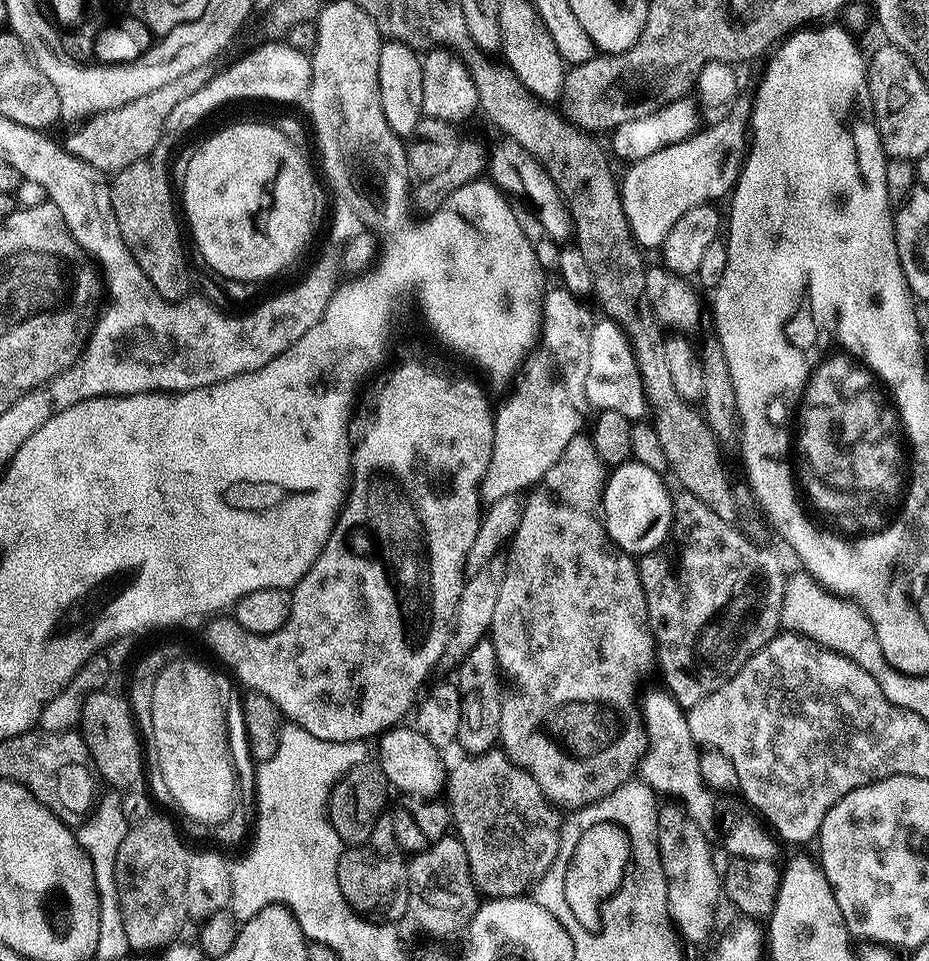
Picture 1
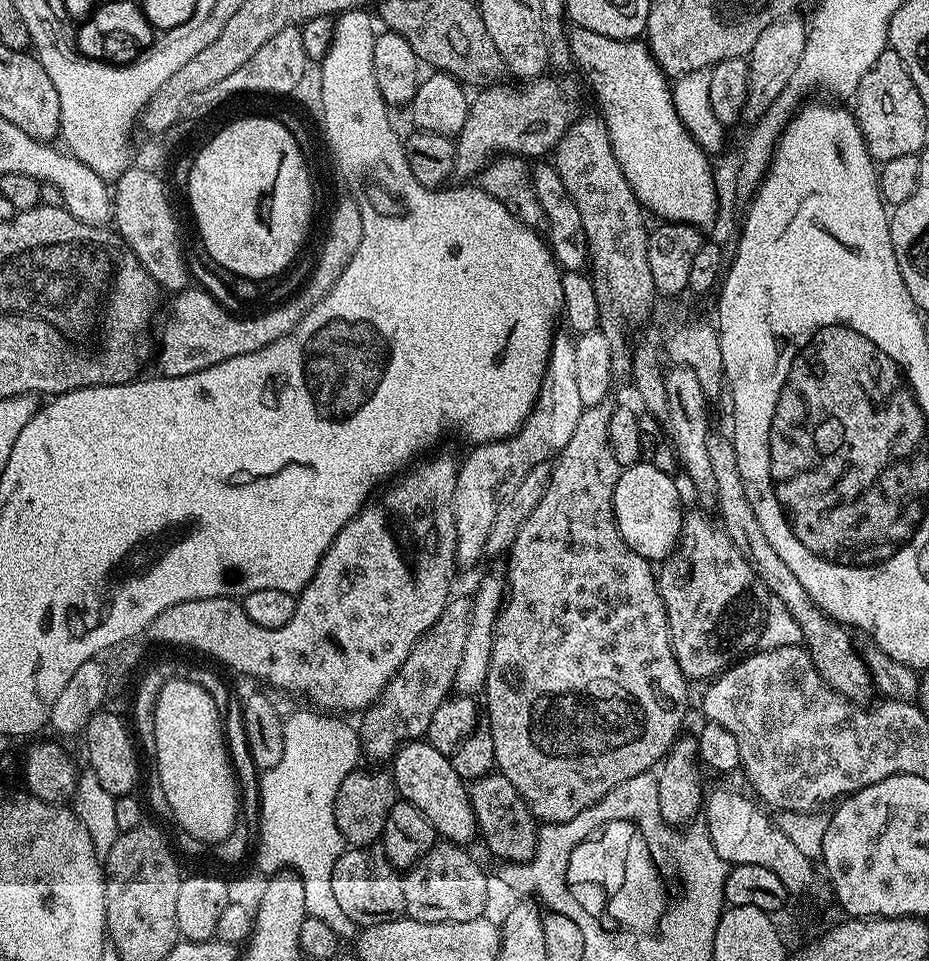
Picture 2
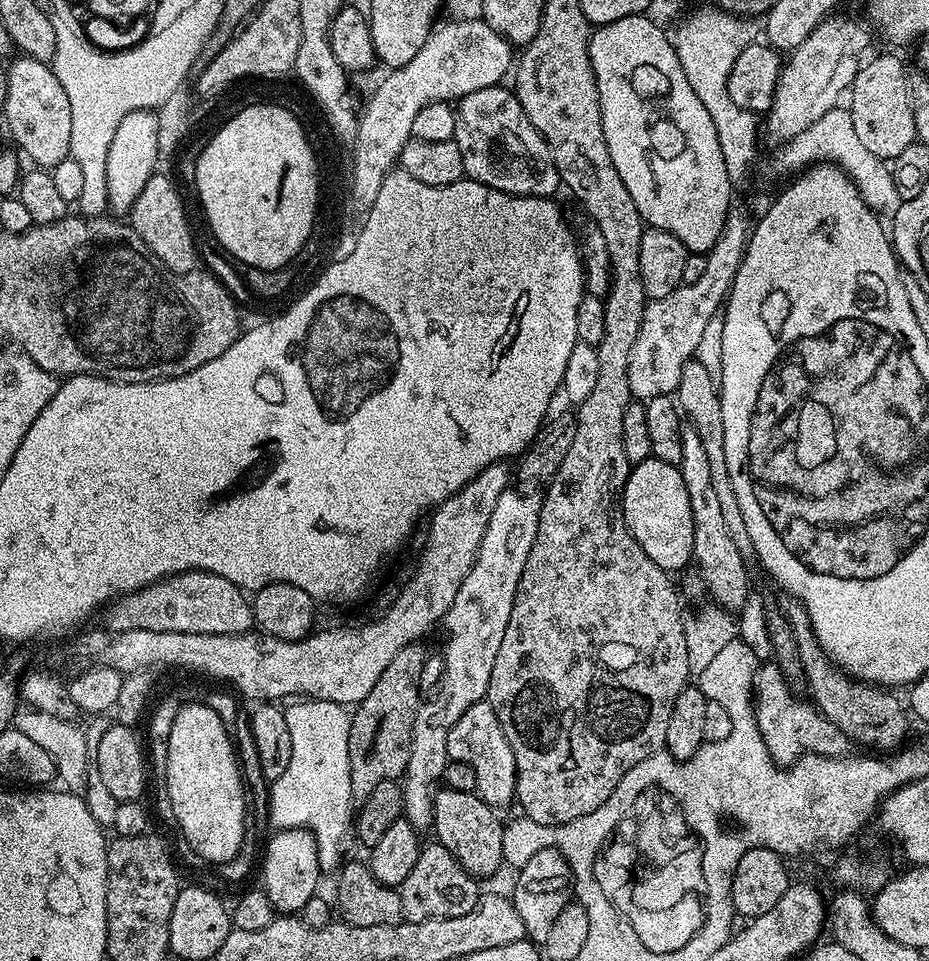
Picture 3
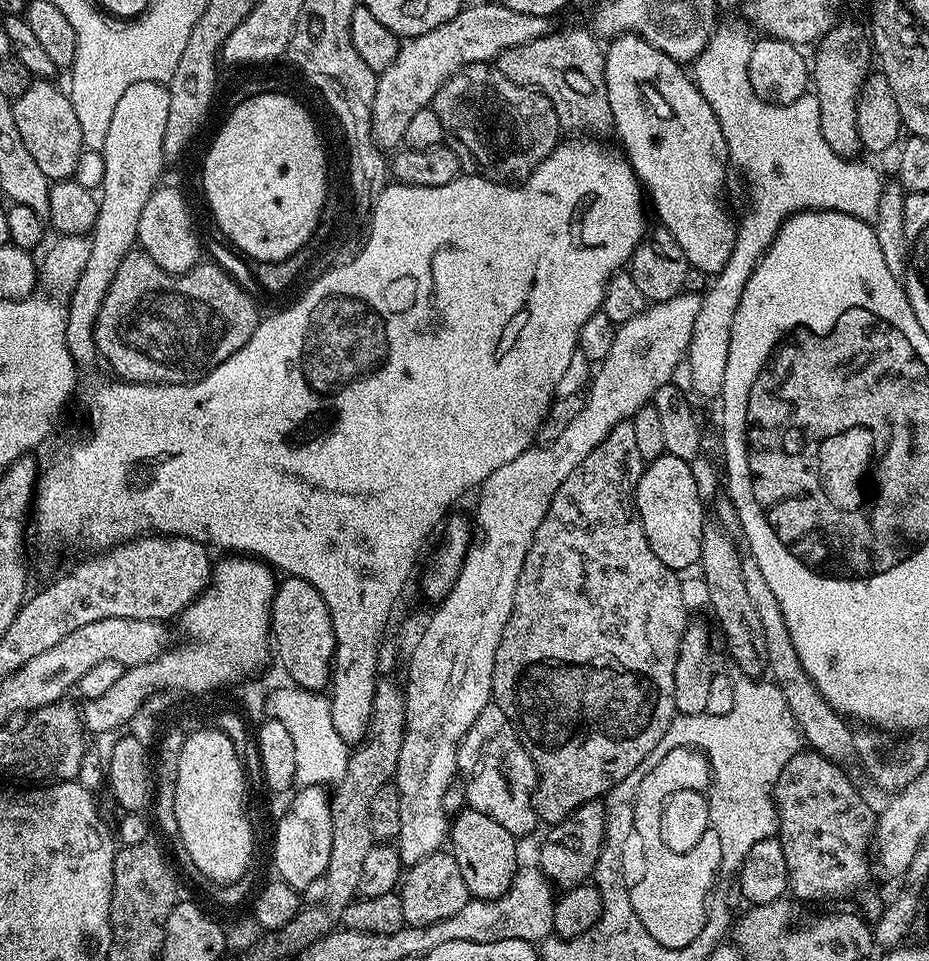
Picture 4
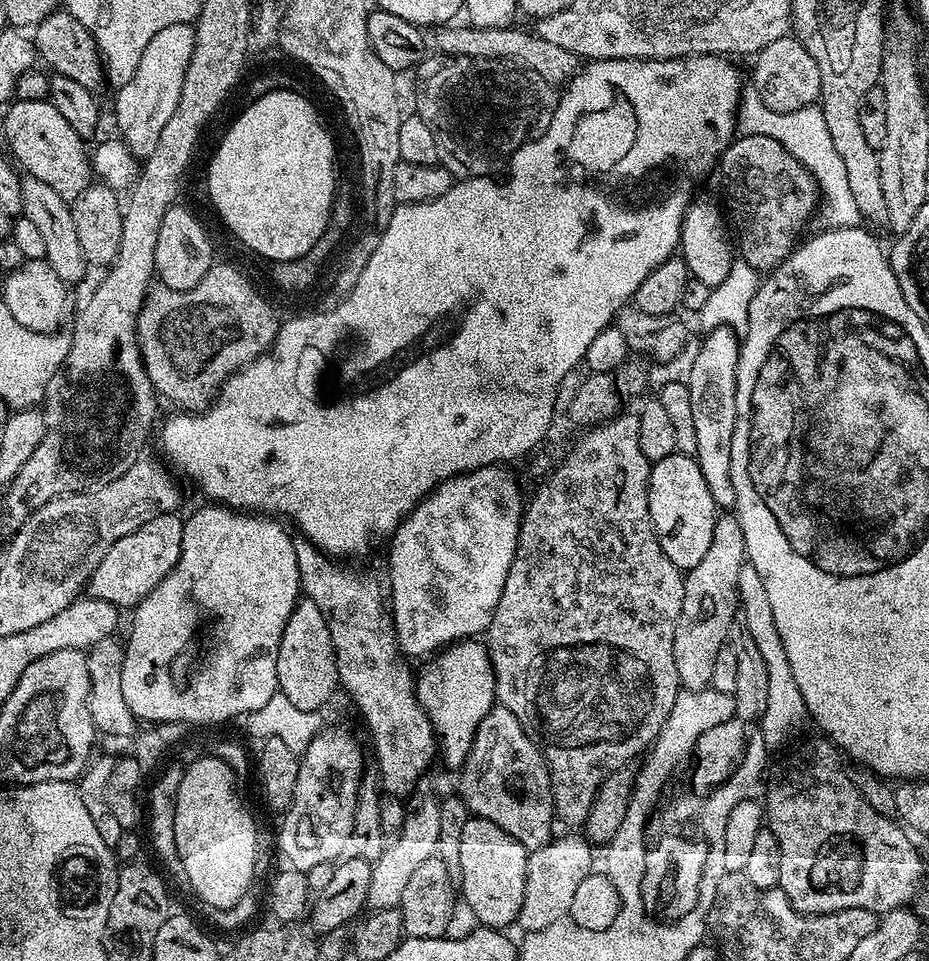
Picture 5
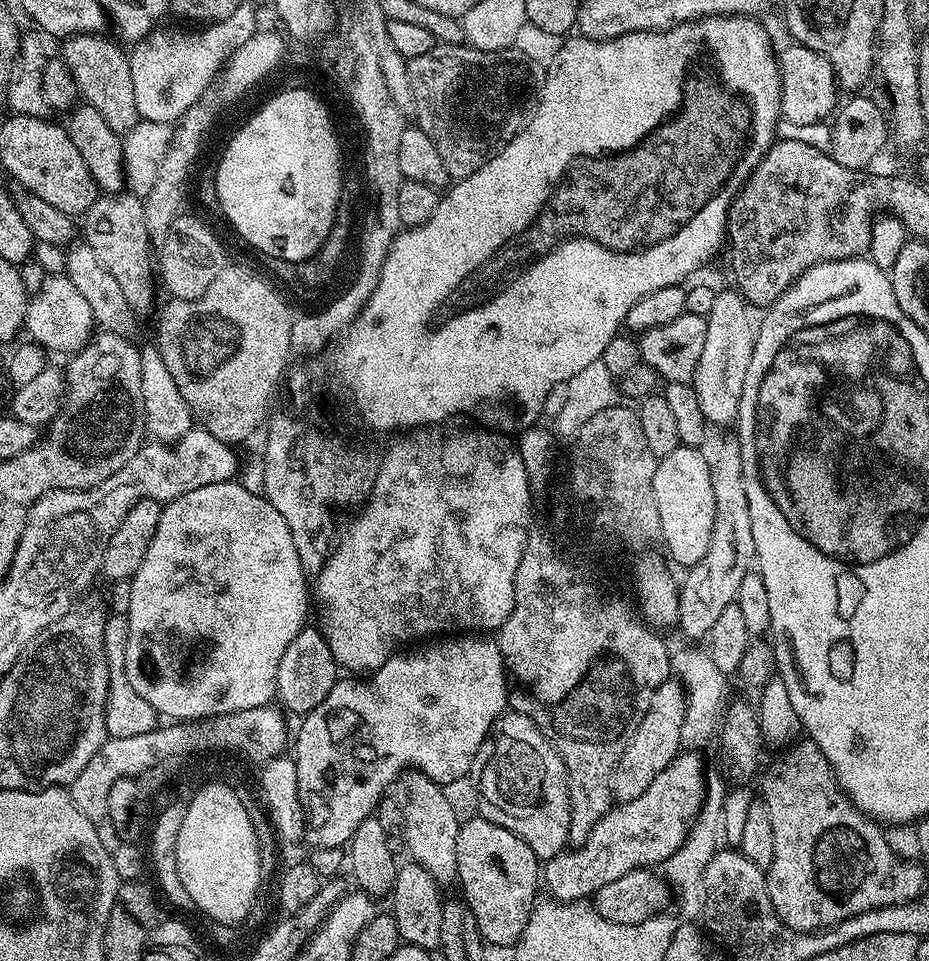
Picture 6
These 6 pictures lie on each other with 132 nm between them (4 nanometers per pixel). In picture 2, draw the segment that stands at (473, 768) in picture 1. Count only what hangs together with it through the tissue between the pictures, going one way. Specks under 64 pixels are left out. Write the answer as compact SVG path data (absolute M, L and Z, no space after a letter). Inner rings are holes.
M493 770L488 776L471 781L468 797L474 810L479 839L484 839L485 846L497 856L497 861L523 864L525 860L531 860L536 852L538 821L507 778Z

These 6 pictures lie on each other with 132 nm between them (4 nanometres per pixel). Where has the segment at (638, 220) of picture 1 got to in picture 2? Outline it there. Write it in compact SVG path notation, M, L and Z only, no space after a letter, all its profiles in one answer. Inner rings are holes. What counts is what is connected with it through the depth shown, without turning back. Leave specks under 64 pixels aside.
M793 14L766 26L766 30L762 30L758 42L754 42L751 52L748 53L746 57L748 62L748 93L746 94L743 114L745 121L755 122L759 120L762 114L766 114L766 110L770 110L770 106L778 98L778 94L782 94L782 90L786 90L788 79L794 74L794 70L802 58L802 50L806 50L806 42L808 41L808 28L805 21L803 24L799 20L800 18L799 15Z

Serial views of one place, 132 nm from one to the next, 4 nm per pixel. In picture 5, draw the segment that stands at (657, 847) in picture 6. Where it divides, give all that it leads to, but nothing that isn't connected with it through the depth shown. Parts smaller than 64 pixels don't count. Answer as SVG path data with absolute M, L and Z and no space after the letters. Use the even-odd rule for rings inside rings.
M557 835L546 846L529 851L526 862L526 894L518 921L519 927L524 927L525 933L546 930L546 926L565 919L582 878L592 875L594 871L593 845L583 835L564 835L568 836Z

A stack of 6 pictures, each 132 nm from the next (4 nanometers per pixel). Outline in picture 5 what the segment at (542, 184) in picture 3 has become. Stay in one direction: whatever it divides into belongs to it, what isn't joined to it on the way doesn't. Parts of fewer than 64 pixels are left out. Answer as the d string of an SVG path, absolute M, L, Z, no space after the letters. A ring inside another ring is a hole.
M435 55L421 60L415 69L415 115L420 116L426 126L430 126L431 132L434 133L434 143L438 145L439 164L450 170L450 174L457 181L473 180L479 176L491 177L503 164L505 167L514 153L523 144L528 143L533 135L532 123L544 108L544 100L536 89L537 81L527 71L498 60Z

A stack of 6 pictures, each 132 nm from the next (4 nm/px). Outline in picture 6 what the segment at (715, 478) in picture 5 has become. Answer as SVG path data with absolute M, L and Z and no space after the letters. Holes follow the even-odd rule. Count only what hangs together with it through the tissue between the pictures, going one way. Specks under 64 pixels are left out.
M719 289L714 298L713 309L707 316L705 345L695 371L693 388L701 403L701 409L711 425L730 424L740 410L742 388L749 369L753 346L756 343L755 323L750 318L747 301L735 289Z

